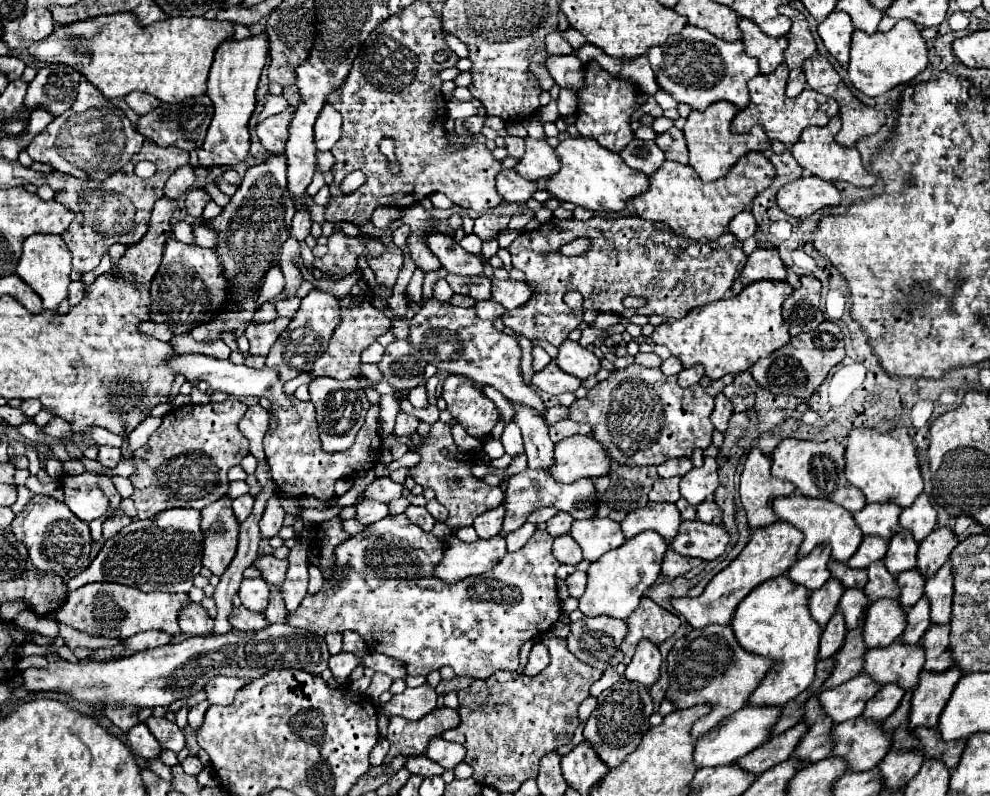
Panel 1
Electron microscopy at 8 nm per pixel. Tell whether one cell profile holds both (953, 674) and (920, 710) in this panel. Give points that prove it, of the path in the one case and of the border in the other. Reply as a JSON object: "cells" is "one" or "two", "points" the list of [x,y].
{"cells":"one","points":[[939,695]]}

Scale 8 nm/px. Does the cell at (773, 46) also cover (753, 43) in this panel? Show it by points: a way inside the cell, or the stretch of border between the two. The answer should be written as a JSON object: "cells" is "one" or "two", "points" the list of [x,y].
{"cells":"one","points":[[765,44]]}

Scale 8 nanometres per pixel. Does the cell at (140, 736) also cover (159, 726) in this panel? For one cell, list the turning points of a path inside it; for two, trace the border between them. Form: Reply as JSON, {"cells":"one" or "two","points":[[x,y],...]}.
{"cells":"two","points":[[145,723],[149,731],[159,740],[164,750]]}

